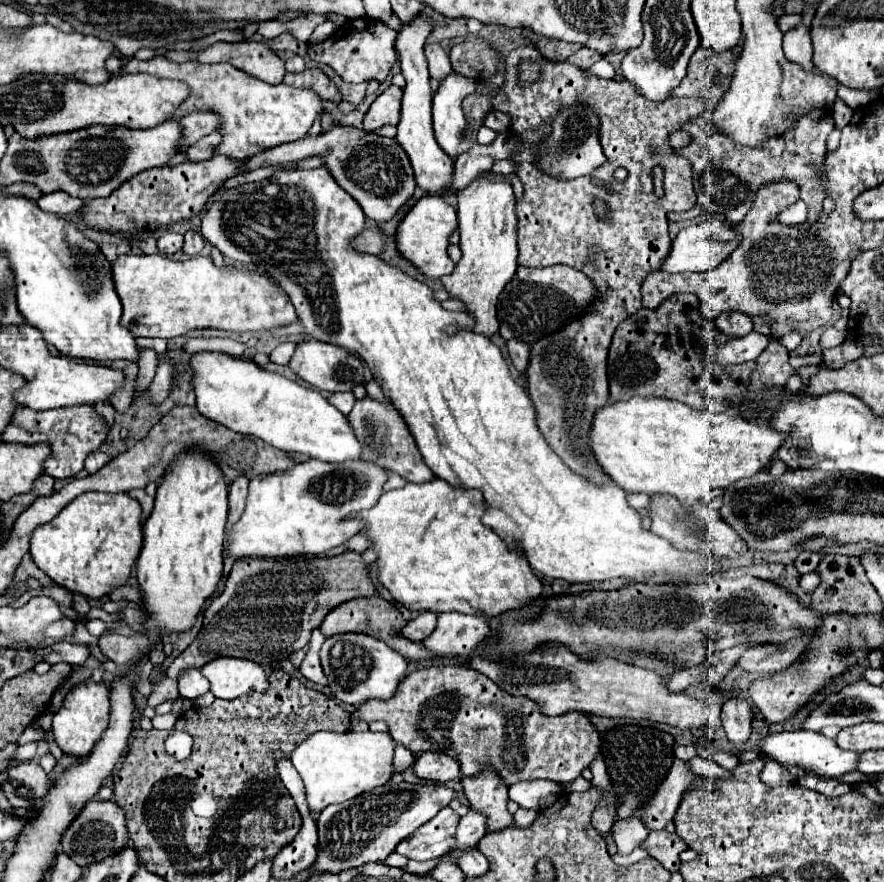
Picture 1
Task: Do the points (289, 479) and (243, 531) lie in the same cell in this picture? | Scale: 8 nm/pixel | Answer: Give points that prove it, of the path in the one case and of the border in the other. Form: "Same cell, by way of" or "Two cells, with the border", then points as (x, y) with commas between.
Same cell, by way of (284, 505)

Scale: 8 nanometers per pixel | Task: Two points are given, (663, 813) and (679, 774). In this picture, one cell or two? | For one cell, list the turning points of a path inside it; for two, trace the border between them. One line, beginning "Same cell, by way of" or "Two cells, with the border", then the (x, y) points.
Same cell, by way of (666, 814)

